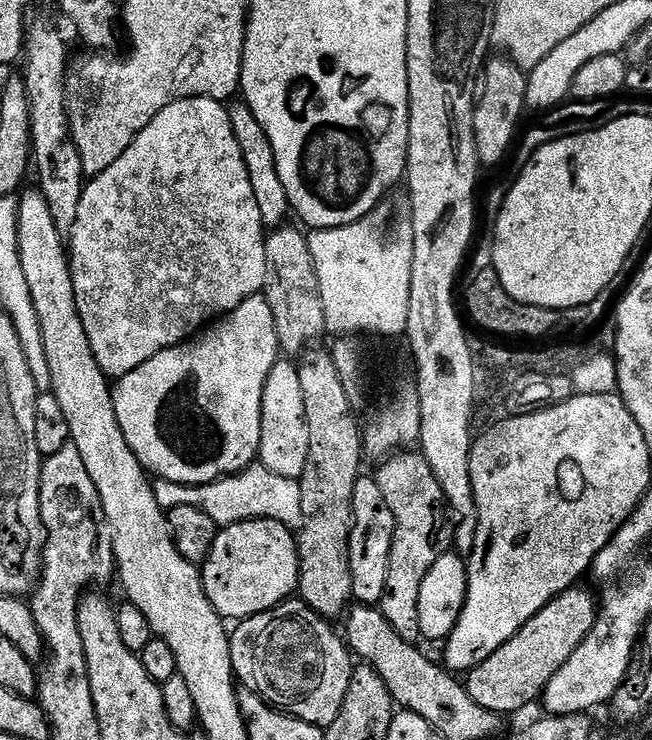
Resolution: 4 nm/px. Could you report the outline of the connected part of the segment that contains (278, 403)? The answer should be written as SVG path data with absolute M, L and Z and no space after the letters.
M281 358L276 361L274 370L270 370L262 394L262 442L258 460L266 466L266 470L274 470L274 474L282 474L282 478L299 480L302 470L306 470L306 458L310 458L310 430L306 430L306 405L302 402L302 378L299 367L291 359Z

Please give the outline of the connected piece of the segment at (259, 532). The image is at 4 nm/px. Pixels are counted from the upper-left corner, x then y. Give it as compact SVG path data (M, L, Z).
M247 520L246 522L238 522L237 524L229 524L221 527L216 534L216 541L210 550L207 560L202 564L202 575L204 578L204 593L210 598L210 602L214 606L214 610L220 616L224 617L228 622L239 622L245 620L248 616L254 614L262 614L266 610L276 608L289 599L300 587L300 549L298 547L297 537L294 535L293 529L282 526L273 520Z

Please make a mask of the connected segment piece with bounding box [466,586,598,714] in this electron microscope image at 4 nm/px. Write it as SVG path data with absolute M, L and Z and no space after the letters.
M581 586L567 588L561 596L554 597L549 604L542 606L510 642L498 646L486 662L482 662L466 676L466 687L470 698L486 710L507 714L520 712L527 704L532 704L544 695L544 688L566 664L566 658L578 650L582 638L590 634L596 621L598 600Z

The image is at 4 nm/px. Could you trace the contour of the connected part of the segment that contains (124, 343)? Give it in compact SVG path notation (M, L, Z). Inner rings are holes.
M205 96L186 98L166 106L166 110L158 113L154 122L150 122L150 126L134 138L126 154L122 154L114 166L106 166L102 174L91 177L85 183L82 202L78 202L78 218L70 233L70 263L78 314L82 318L82 326L86 326L90 350L94 350L94 358L98 358L98 366L104 375L119 378L138 370L138 366L142 366L142 362L150 362L154 354L193 339L205 326L242 306L246 298L261 295L266 282L265 239L266 229L258 211L258 198L254 198L254 190L250 187L250 174L246 174L246 162L242 162L242 150L238 150L238 138L234 138L234 126L230 126L227 107L221 101Z

